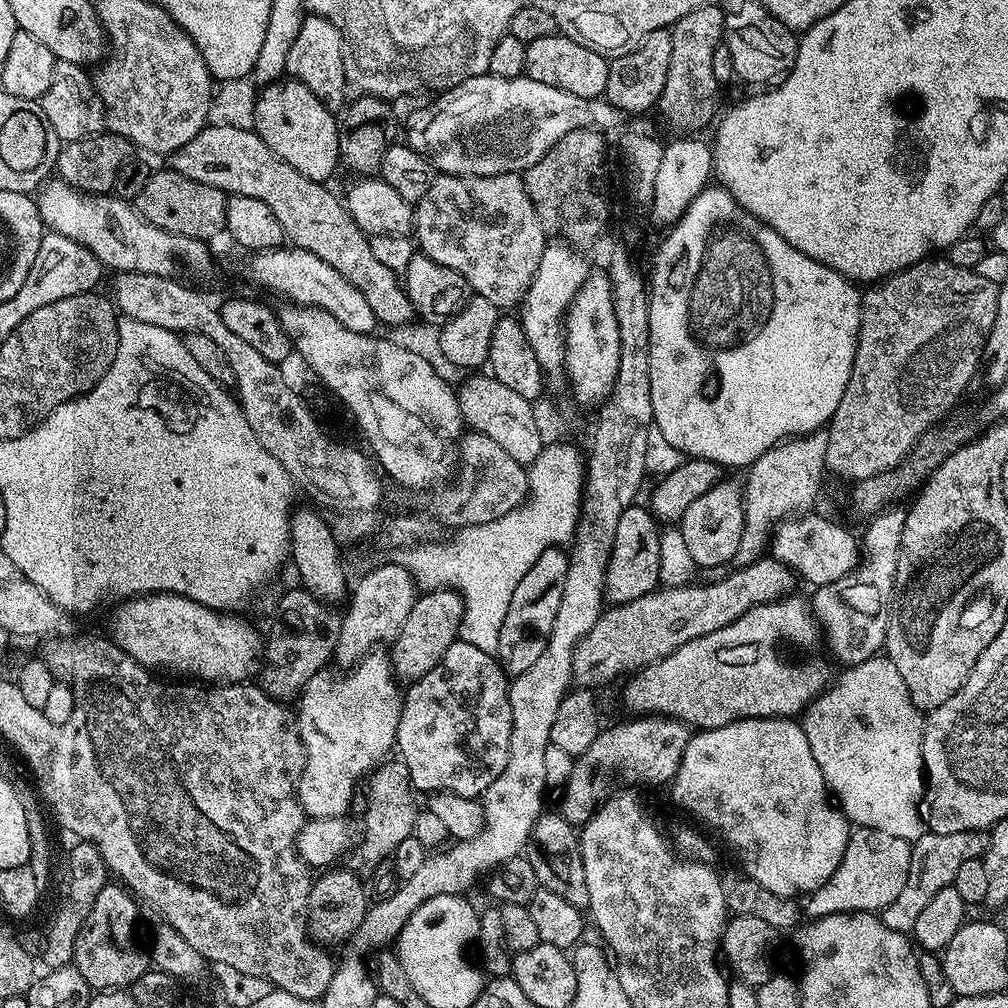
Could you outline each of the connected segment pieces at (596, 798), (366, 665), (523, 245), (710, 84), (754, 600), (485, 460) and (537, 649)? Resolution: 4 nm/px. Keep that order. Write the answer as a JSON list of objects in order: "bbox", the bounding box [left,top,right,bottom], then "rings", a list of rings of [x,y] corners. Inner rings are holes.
[{"bbox":[558,714,689,824],"rings":[[[651,714],[643,718],[632,718],[629,724],[616,724],[609,732],[608,729],[601,730],[598,738],[594,738],[594,746],[573,759],[570,778],[562,789],[564,797],[560,800],[558,812],[570,824],[585,824],[601,803],[600,788],[604,794],[613,791],[612,779],[616,772],[624,786],[636,786],[639,780],[667,785],[676,777],[689,735],[689,725],[681,720],[675,720],[672,716]]]},{"bbox":[296,650,402,818],"rings":[[[373,650],[357,660],[360,661],[349,672],[325,670],[314,674],[314,678],[306,682],[298,697],[298,727],[306,750],[306,766],[296,784],[296,796],[304,808],[305,817],[308,818],[348,816],[348,807],[351,806],[352,795],[356,792],[356,780],[363,781],[393,751],[396,743],[402,688],[392,670],[389,653]]]},{"bbox":[414,172,546,310],"rings":[[[514,172],[493,176],[436,174],[431,177],[420,199],[415,201],[414,240],[423,255],[442,266],[450,266],[450,270],[457,272],[475,295],[494,302],[498,309],[512,310],[523,301],[530,282],[534,282],[538,262],[542,260],[546,233],[534,210],[534,202],[530,202],[523,175]]]},{"bbox":[658,2,725,133],"rings":[[[714,2],[710,6],[690,10],[690,14],[686,14],[678,23],[671,25],[670,70],[666,70],[666,86],[662,86],[658,112],[664,115],[664,120],[670,127],[677,128],[677,133],[695,133],[695,128],[700,127],[702,124],[710,123],[709,125],[711,125],[717,115],[716,99],[720,96],[722,84],[721,81],[714,78],[714,50],[722,43],[724,38],[725,15],[725,9],[720,9],[719,3]]]},{"bbox":[573,556,795,688],"rings":[[[770,556],[733,570],[717,583],[664,586],[628,603],[607,607],[574,650],[573,681],[579,687],[599,688],[624,670],[639,671],[686,642],[728,626],[754,604],[780,599],[795,589],[795,573]]]},{"bbox":[435,431,528,526],"rings":[[[469,431],[467,434],[461,435],[459,441],[458,441],[458,452],[460,448],[460,464],[458,468],[458,474],[460,470],[460,477],[457,478],[456,480],[456,485],[453,486],[453,488],[448,488],[445,490],[444,493],[441,494],[440,497],[437,498],[436,504],[436,512],[435,515],[439,517],[441,521],[444,520],[449,520],[450,523],[456,524],[452,526],[463,526],[465,524],[485,524],[486,522],[492,522],[494,518],[498,518],[502,514],[510,514],[510,510],[514,510],[517,506],[520,504],[524,503],[525,500],[528,498],[528,474],[525,468],[525,465],[519,464],[517,461],[514,460],[510,456],[510,454],[506,453],[506,451],[502,450],[502,447],[498,446],[496,442],[490,437],[484,436],[480,432],[475,432],[475,431]]]},{"bbox":[494,547,569,678],"rings":[[[563,547],[548,548],[540,555],[538,562],[534,562],[534,566],[522,574],[522,582],[514,586],[514,598],[510,598],[510,610],[506,612],[506,622],[502,622],[494,653],[509,677],[513,678],[530,669],[546,650],[558,605],[561,604],[568,563],[569,553]]]}]

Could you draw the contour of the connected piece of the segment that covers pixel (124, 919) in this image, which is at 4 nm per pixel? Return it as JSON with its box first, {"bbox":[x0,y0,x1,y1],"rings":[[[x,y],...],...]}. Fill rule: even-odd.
{"bbox":[74,882,150,990],"rings":[[[116,882],[105,884],[94,900],[76,940],[74,967],[92,990],[126,988],[150,968],[149,953],[145,949],[143,952],[136,941],[137,897],[127,887],[113,883]]]}

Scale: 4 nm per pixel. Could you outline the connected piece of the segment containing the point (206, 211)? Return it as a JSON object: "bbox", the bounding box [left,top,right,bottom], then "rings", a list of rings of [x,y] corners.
{"bbox":[134,170,228,238],"rings":[[[171,170],[153,171],[146,186],[142,186],[142,194],[138,194],[134,201],[136,211],[145,220],[162,230],[189,238],[209,238],[223,233],[227,205],[228,196],[221,188],[191,180]]]}

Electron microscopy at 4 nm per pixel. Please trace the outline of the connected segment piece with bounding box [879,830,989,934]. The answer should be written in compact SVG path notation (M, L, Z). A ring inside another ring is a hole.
M984 830L979 832L959 832L958 834L938 834L937 832L925 831L924 835L914 841L918 845L918 860L916 860L916 855L912 852L910 854L910 870L906 877L906 886L899 891L898 898L894 899L894 902L891 902L879 913L881 922L886 926L890 926L890 930L895 932L911 933L915 919L918 918L918 914L922 914L922 909L930 903L930 898L934 898L934 894L938 894L938 890L946 887L942 878L955 876L958 866L962 866L962 862L981 859L988 848L988 837L989 833ZM927 838L934 838L934 846L966 846L966 848L962 852L950 850L948 854L944 854L944 852L932 854L932 852L928 852ZM930 862L948 862L948 866L940 866L939 876L938 873L934 872L934 868L930 868L930 866L934 866Z

